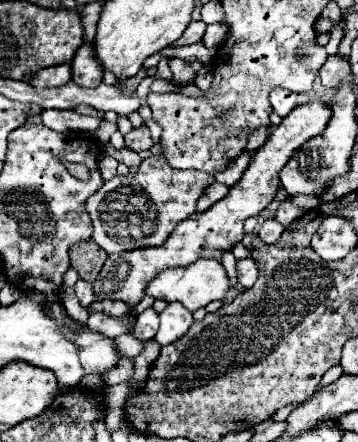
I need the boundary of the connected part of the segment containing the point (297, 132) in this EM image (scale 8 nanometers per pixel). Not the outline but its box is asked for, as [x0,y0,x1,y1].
[94,99,332,307]

